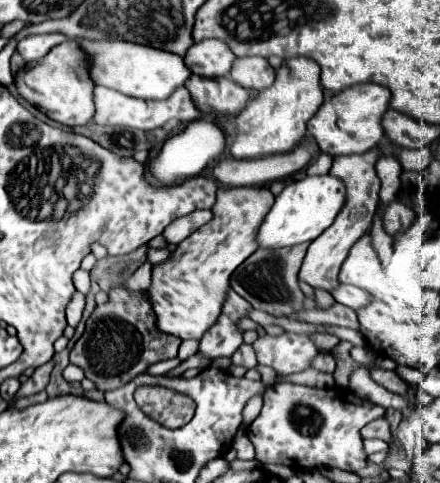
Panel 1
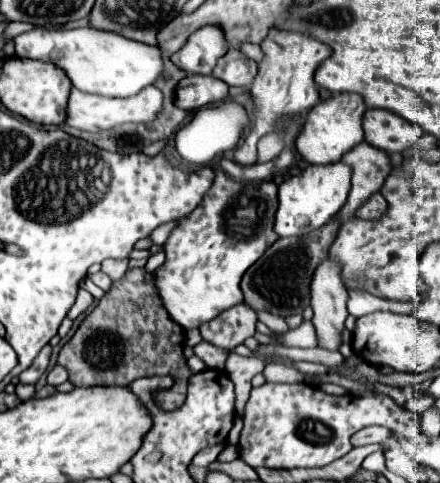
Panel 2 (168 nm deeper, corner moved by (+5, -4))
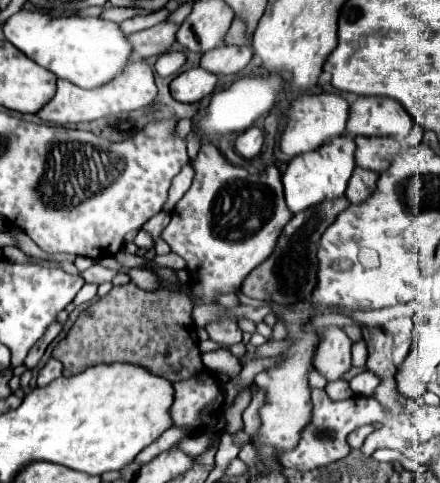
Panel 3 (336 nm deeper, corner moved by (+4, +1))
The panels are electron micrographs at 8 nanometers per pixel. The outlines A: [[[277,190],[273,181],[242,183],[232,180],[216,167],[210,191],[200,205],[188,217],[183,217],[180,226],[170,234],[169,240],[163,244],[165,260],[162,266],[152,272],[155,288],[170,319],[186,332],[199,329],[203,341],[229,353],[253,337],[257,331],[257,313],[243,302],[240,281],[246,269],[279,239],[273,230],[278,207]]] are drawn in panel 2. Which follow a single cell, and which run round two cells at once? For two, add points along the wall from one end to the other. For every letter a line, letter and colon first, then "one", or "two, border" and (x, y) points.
A: two, border (242, 302), (239, 301), (215, 315), (199, 329)

